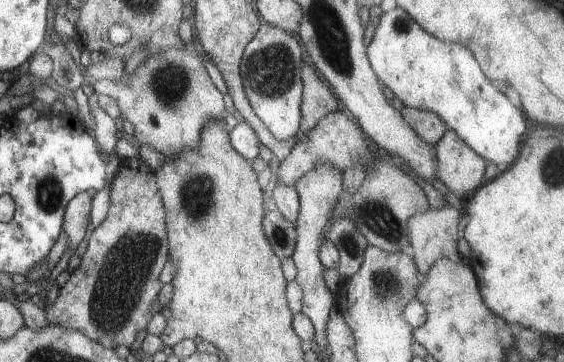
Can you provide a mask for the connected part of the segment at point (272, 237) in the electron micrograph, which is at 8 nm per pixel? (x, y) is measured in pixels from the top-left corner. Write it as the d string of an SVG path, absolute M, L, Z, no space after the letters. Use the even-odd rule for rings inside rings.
M267 207L261 226L272 251L279 257L291 257L297 233L295 227L275 208Z

